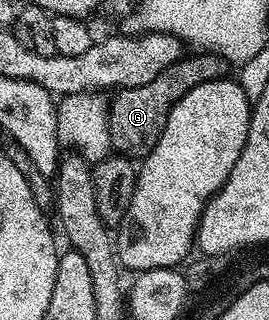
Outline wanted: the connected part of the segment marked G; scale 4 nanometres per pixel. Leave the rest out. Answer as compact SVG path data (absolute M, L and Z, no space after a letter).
M213 54L195 55L195 60L183 58L170 68L164 69L160 75L144 85L135 88L120 87L113 93L106 114L106 125L110 135L110 147L119 156L127 158L145 158L153 150L166 123L166 115L175 102L198 85L208 81L225 79L231 71L230 61L223 56Z

